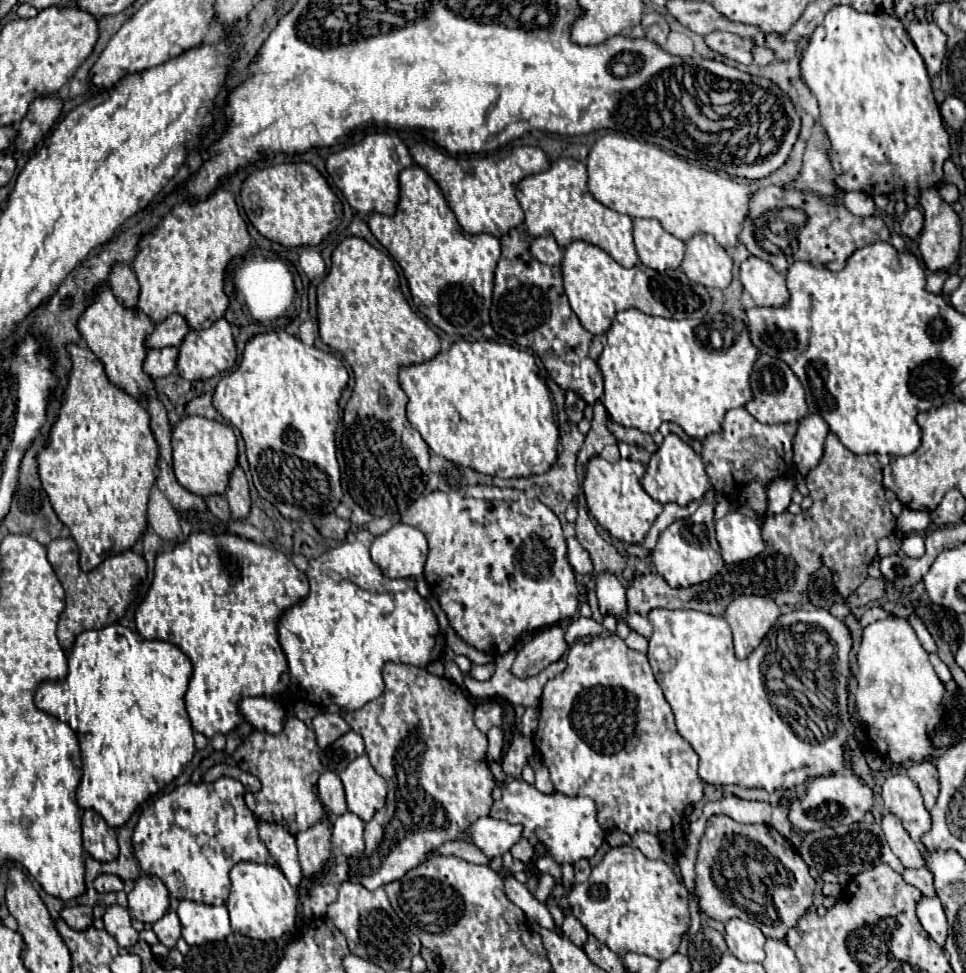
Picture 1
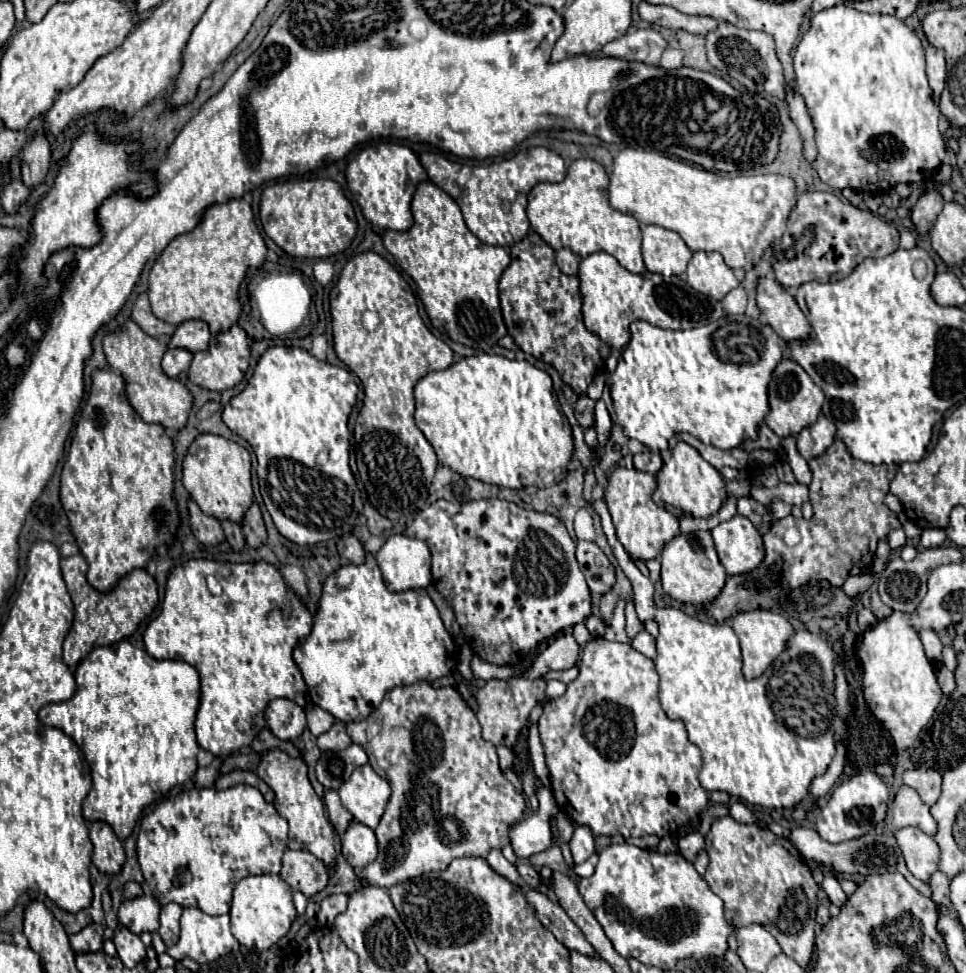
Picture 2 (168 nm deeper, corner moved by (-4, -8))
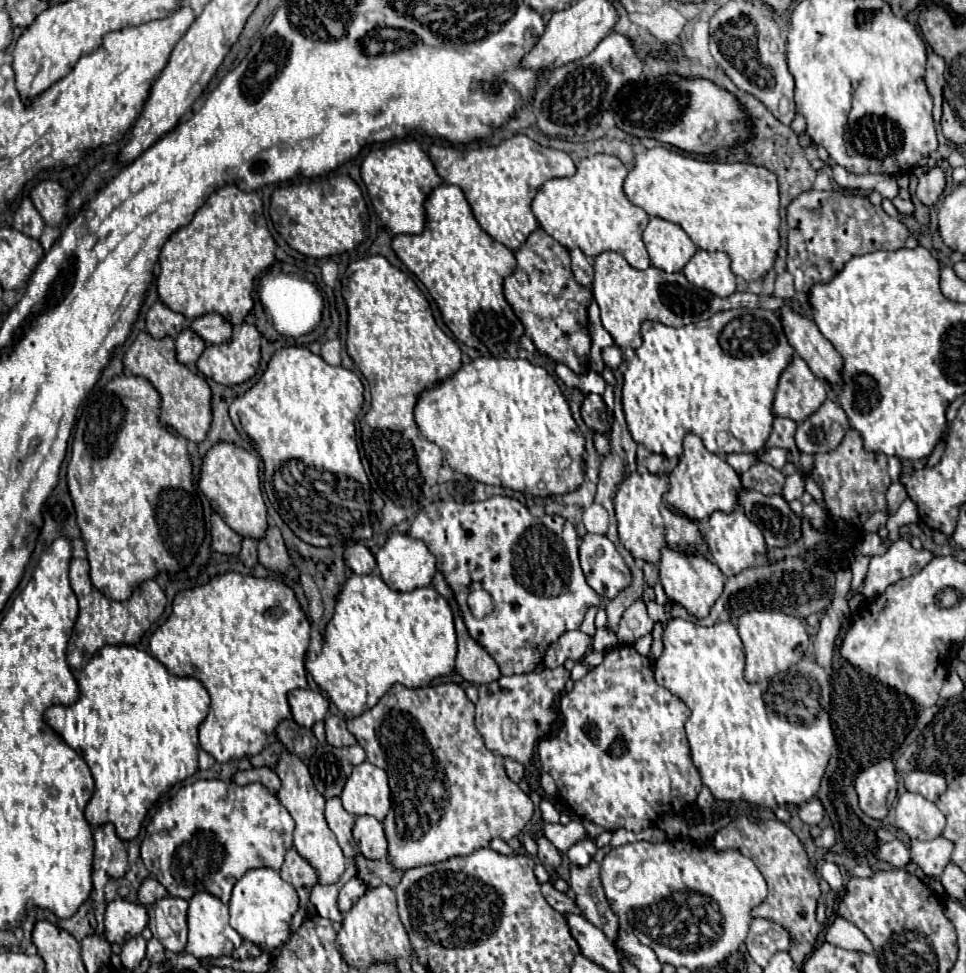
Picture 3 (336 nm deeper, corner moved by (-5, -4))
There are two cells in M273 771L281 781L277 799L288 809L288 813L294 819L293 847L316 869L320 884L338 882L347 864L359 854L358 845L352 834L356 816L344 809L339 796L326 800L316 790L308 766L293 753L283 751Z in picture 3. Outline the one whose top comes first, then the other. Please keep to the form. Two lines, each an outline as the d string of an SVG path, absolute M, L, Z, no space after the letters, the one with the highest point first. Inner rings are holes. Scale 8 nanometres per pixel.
M285 750L279 755L273 771L281 781L277 799L288 809L288 813L294 819L293 847L316 869L320 884L338 882L348 862L344 858L342 848L338 845L336 835L328 828L325 819L326 798L316 790L308 766L298 756Z
M334 796L334 798L326 800L325 819L328 828L336 835L336 840L342 848L344 858L348 863L353 861L354 856L359 854L358 845L352 834L356 816L344 809L339 796Z

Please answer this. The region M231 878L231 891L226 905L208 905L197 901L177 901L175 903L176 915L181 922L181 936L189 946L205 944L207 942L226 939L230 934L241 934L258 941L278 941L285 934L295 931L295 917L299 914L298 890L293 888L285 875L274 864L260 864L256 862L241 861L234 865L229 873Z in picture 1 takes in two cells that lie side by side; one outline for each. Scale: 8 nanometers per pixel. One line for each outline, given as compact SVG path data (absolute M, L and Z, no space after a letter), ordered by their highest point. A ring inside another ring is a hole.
M241 861L229 873L231 891L226 901L231 930L258 941L278 941L285 934L295 931L295 917L299 914L298 890L293 888L285 875L274 864Z
M177 901L176 915L181 922L181 936L189 946L226 939L232 934L226 905L208 905L197 901Z

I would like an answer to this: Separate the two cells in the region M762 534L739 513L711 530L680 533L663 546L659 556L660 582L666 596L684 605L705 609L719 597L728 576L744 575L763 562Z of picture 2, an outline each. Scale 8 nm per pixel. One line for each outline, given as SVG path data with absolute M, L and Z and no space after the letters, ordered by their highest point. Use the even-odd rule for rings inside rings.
M737 513L713 527L710 533L726 575L744 575L763 562L763 533L747 517Z
M710 530L680 533L663 546L659 560L663 591L673 601L703 610L719 597L725 587L728 575L721 566Z

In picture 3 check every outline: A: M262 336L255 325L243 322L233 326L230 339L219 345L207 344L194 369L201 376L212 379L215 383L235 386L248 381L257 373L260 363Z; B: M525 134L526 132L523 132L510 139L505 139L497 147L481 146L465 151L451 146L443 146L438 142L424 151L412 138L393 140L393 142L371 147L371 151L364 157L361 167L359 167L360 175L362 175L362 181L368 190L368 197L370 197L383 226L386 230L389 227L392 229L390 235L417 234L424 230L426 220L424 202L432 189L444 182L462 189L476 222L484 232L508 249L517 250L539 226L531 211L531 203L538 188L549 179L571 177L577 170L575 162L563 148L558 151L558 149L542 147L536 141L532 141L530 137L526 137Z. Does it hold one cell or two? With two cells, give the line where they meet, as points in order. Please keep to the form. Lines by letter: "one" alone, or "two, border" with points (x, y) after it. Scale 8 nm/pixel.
A: one
B: two, border (426, 151), (435, 172), (443, 181)

